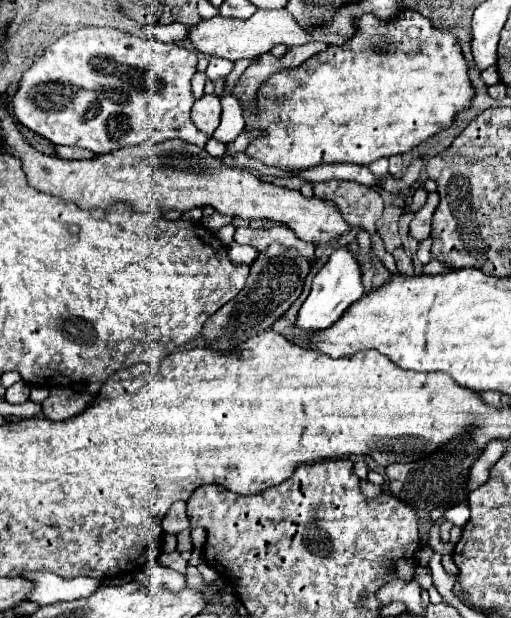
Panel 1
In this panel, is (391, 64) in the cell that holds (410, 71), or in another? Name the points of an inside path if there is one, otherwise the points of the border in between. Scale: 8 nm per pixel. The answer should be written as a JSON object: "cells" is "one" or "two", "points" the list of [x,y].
{"cells":"one","points":[[400,70]]}

